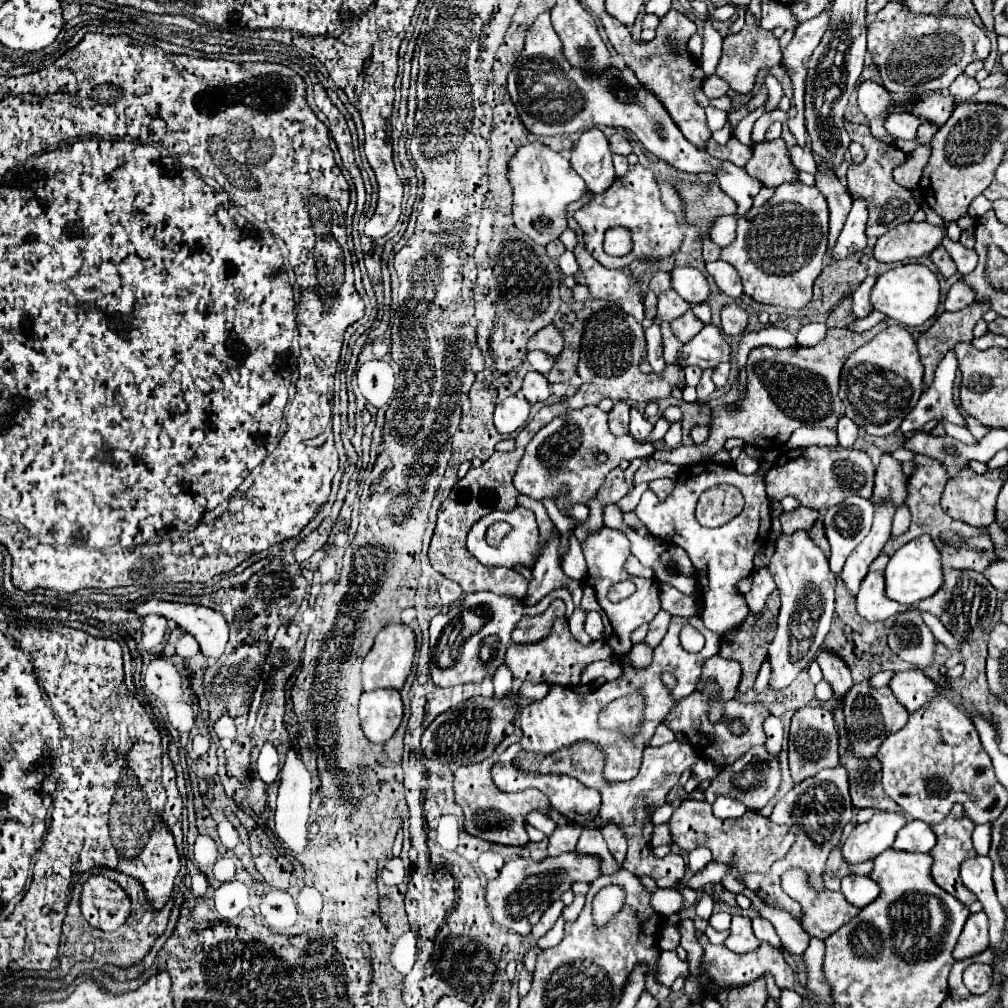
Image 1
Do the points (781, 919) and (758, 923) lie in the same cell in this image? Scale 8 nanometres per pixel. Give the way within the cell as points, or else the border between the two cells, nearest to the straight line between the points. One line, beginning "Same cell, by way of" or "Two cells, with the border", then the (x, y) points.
Two cells, with the border (759, 916), (773, 924), (774, 929), (777, 931), (777, 936), (781, 939), (780, 948)

